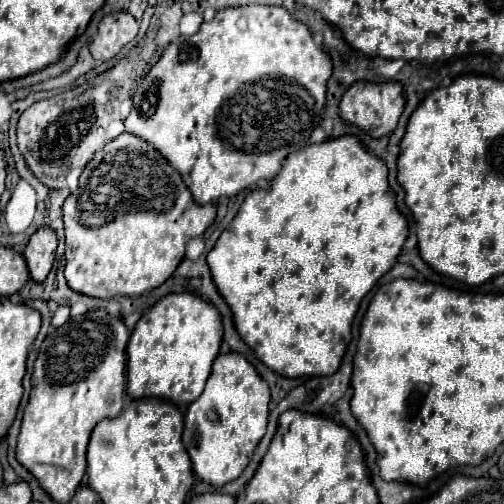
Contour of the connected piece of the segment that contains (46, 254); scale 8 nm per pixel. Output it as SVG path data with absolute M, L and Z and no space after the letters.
M40 226L30 236L30 242L24 250L24 258L28 262L32 280L42 282L48 276L56 256L56 246L58 246L58 236L56 230L52 230L50 226Z

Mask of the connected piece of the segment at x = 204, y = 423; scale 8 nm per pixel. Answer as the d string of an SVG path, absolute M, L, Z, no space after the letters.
M238 352L220 354L214 360L212 374L204 392L194 400L184 416L184 448L192 460L194 474L214 486L238 478L250 462L268 424L270 388L256 368Z

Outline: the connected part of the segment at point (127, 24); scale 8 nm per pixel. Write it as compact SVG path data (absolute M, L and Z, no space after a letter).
M114 12L106 14L100 24L98 32L92 38L90 54L96 60L112 60L128 42L132 42L138 34L138 22L128 12Z

